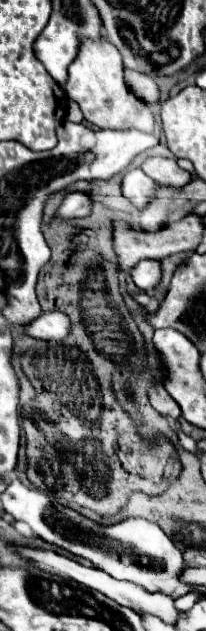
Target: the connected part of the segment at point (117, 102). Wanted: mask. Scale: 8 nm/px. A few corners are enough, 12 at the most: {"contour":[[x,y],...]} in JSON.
{"contour":[[84,38],[62,88],[98,128],[154,132],[122,56]]}

